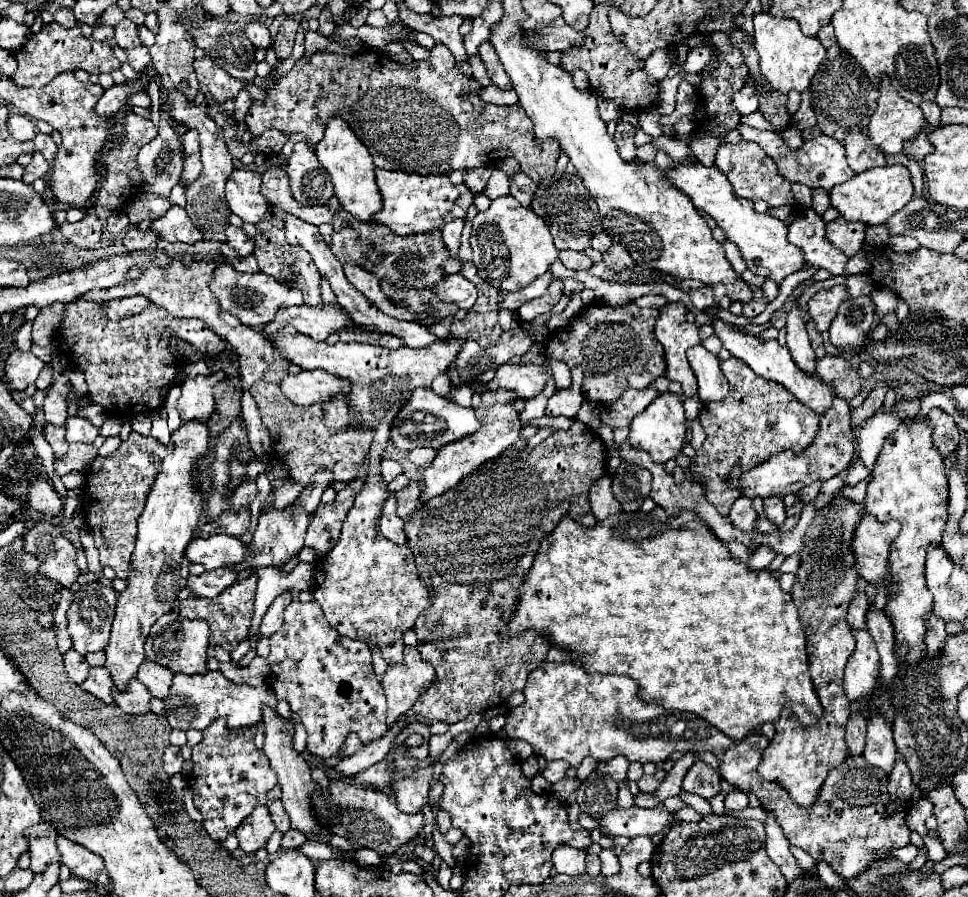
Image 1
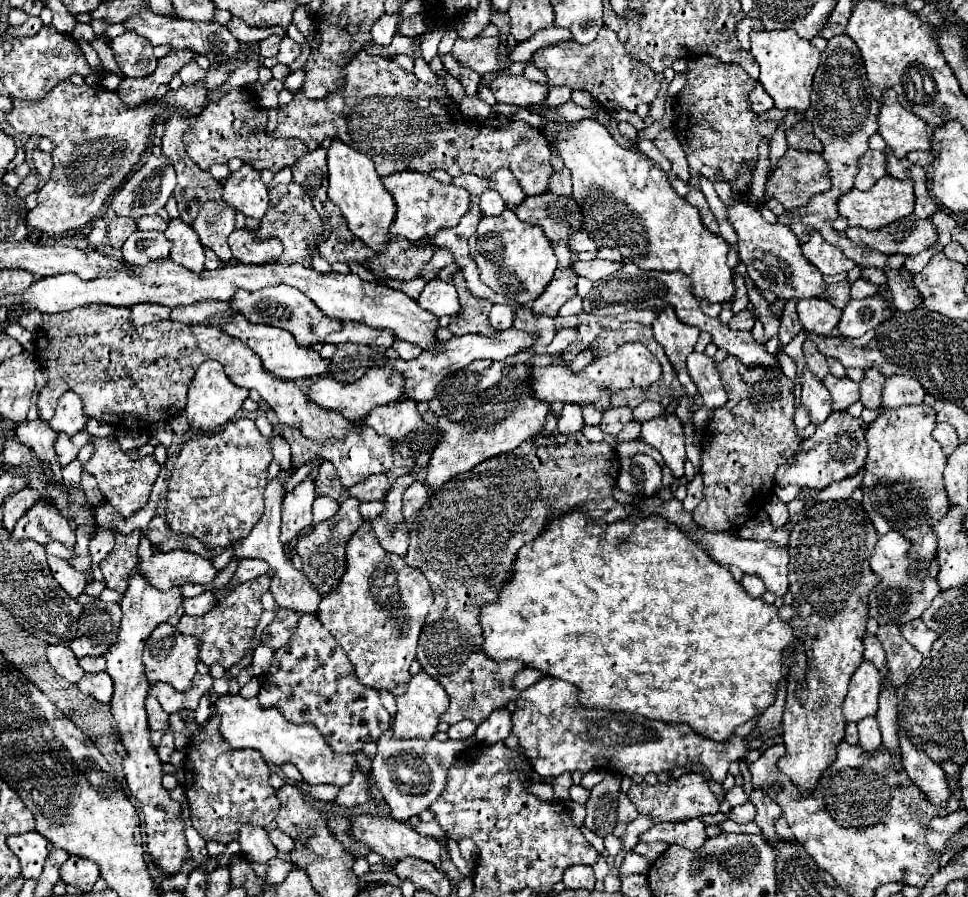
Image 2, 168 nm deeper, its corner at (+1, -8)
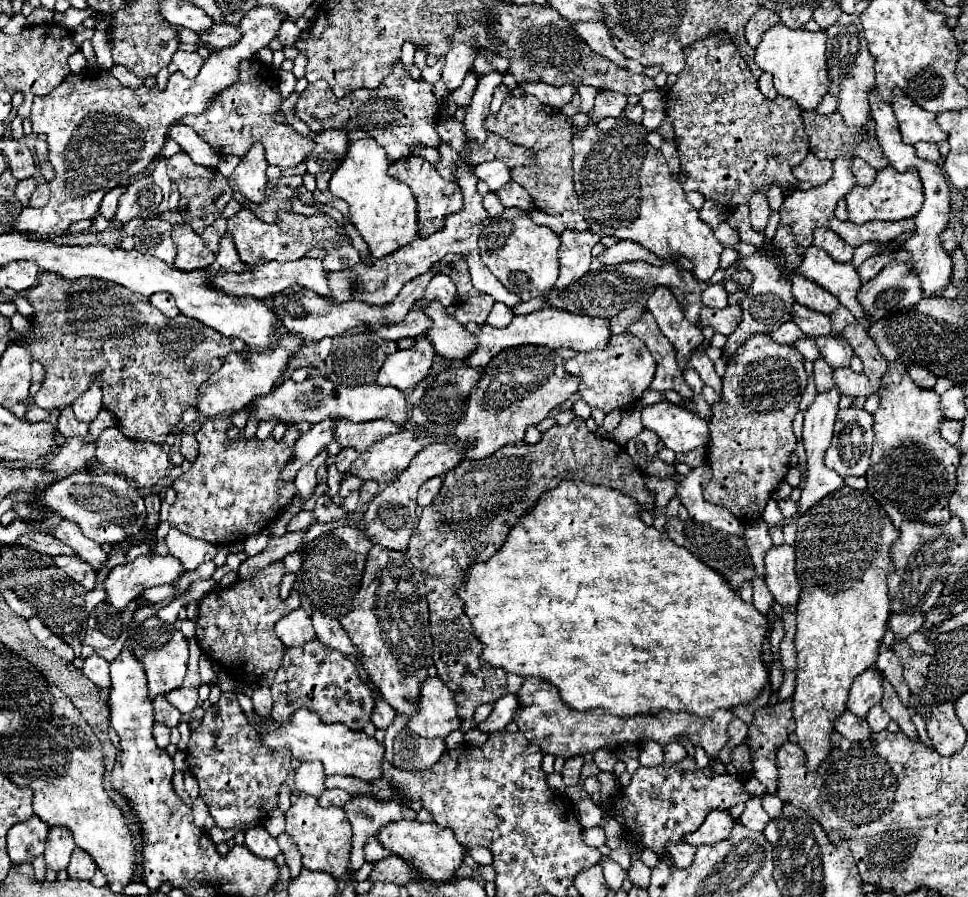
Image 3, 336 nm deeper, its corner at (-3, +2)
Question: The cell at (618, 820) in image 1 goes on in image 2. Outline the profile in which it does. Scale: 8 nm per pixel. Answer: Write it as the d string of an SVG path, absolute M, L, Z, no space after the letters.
M690 819L684 823L658 823L644 835L640 835L640 841L652 843L652 841L666 841L670 845L680 845L684 849L700 849L706 835L706 823L702 819Z

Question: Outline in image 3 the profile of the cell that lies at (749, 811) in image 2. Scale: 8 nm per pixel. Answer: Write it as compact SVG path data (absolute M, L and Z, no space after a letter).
M752 797L746 801L746 809L740 817L740 823L752 831L762 831L768 823L768 815L762 809L762 797Z

